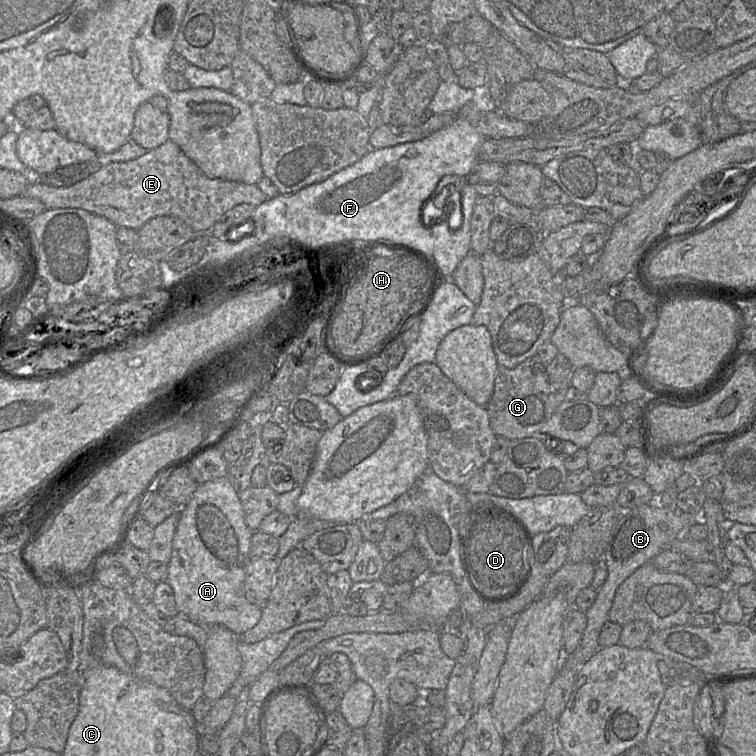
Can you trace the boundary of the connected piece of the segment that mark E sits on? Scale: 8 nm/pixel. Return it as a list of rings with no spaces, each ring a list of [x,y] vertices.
[[[170,139],[146,154],[125,162],[111,162],[71,186],[54,187],[41,182],[29,182],[22,195],[41,201],[47,209],[77,208],[102,216],[117,227],[138,230],[148,220],[157,216],[174,216],[181,219],[195,233],[208,233],[215,222],[228,210],[239,204],[258,206],[267,196],[257,184],[246,184],[219,178],[208,178]]]

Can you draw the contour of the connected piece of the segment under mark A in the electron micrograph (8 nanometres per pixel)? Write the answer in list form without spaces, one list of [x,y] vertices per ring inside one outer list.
[[[228,477],[198,484],[189,502],[180,508],[180,521],[168,563],[166,582],[172,587],[180,615],[203,626],[225,626],[236,635],[242,635],[260,620],[262,608],[250,603],[244,594],[245,567],[250,561],[249,551],[253,531],[245,521],[239,493]]]

